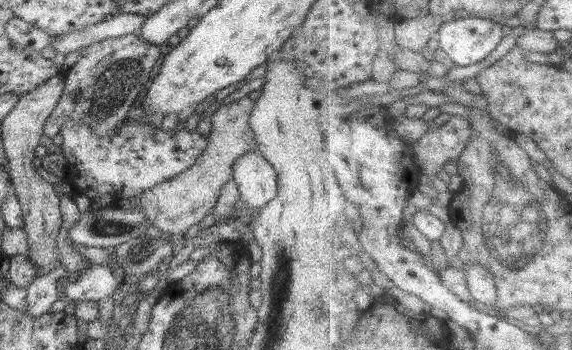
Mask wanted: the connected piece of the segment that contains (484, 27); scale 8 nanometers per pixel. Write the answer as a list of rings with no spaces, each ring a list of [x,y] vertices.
[[[472,16],[444,23],[438,33],[440,48],[458,66],[486,60],[504,40],[503,22]]]

